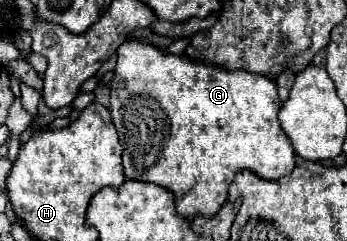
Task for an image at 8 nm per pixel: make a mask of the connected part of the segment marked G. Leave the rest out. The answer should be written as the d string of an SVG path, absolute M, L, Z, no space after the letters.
M136 38L126 40L118 48L116 62L134 62L134 68L132 64L120 64L120 68L114 70L110 84L110 114L124 148L124 174L128 180L144 180L168 188L176 196L178 214L184 218L216 214L228 198L234 174L242 168L248 168L266 180L288 176L294 170L296 152L278 122L282 102L272 78L246 70L226 70L204 60L168 54Z

